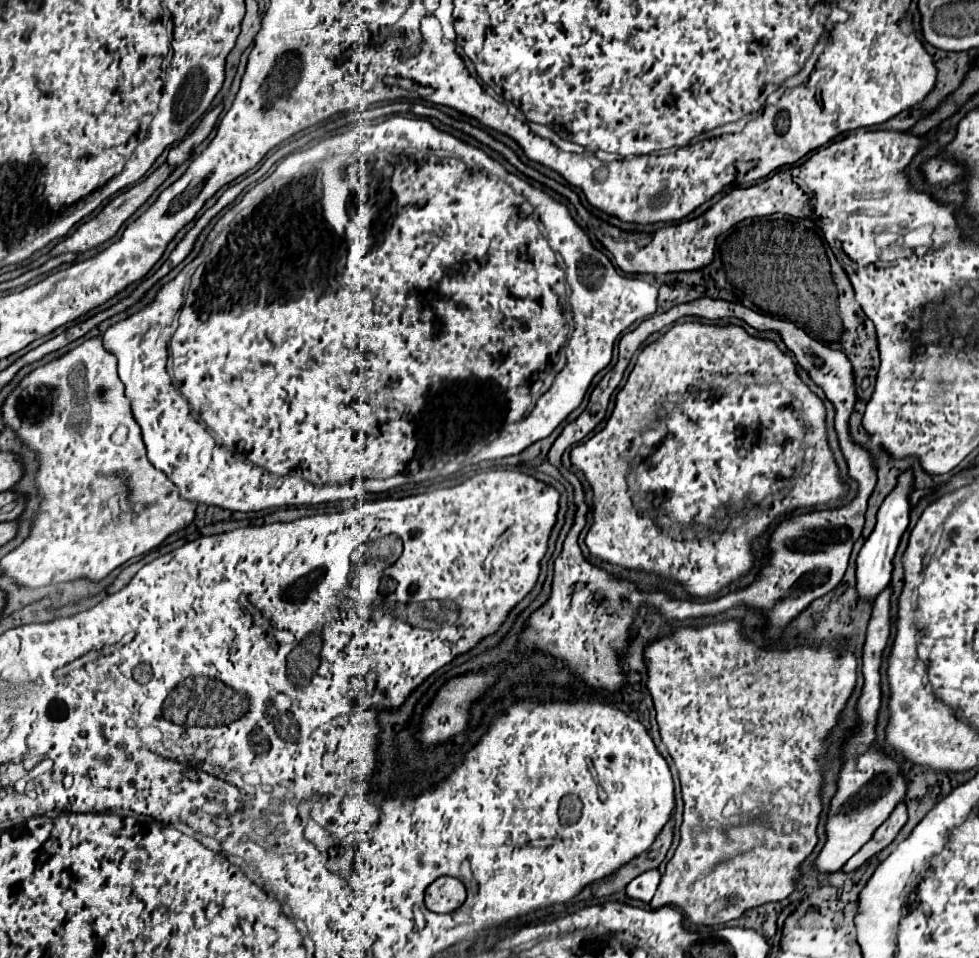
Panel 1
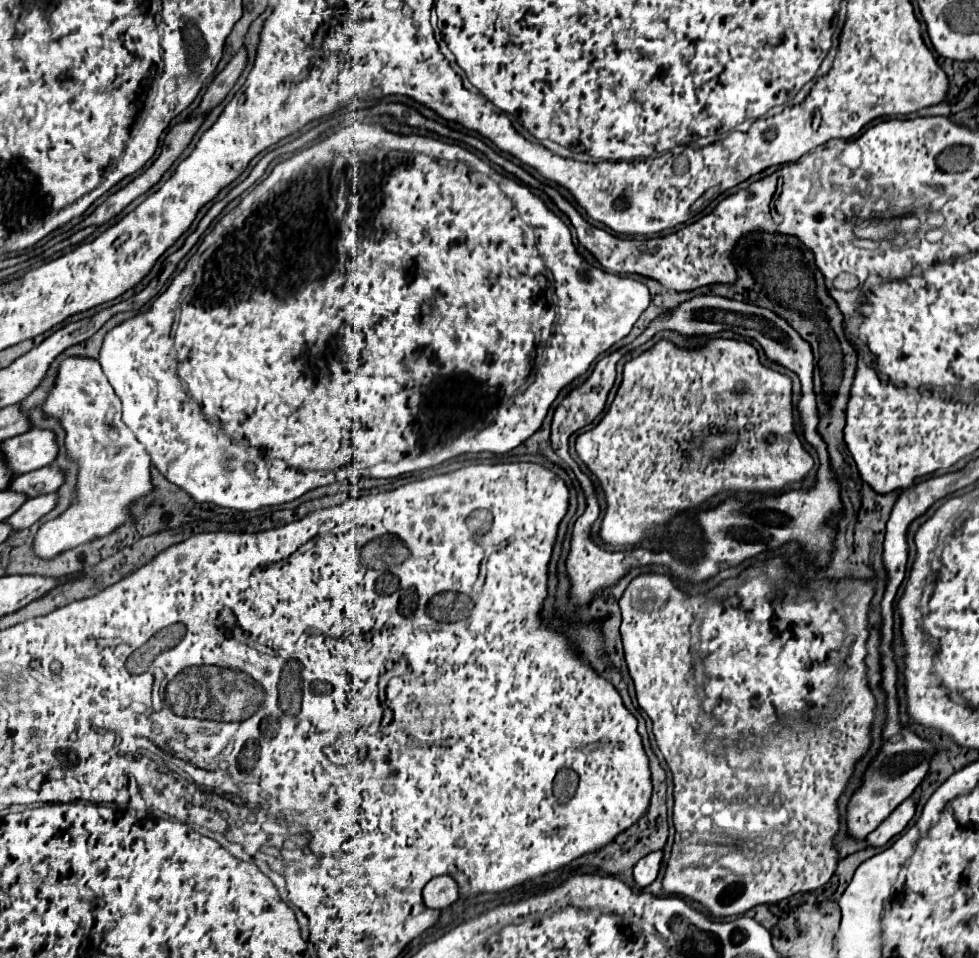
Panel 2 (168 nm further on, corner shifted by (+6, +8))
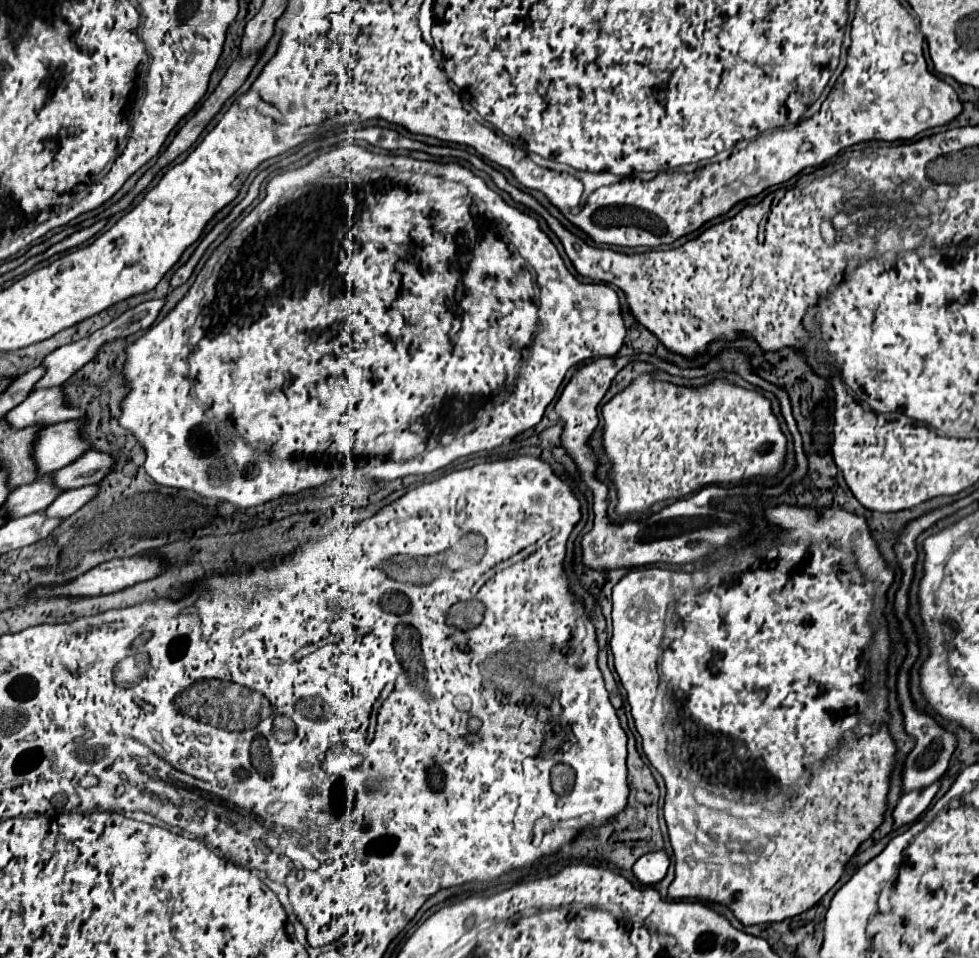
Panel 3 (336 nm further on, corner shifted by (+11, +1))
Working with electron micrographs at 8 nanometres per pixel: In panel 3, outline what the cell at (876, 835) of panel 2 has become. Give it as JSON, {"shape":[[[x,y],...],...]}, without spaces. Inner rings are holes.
{"shape":[[[939,781],[931,783],[929,787],[925,787],[923,791],[915,789],[915,791],[909,791],[905,793],[895,811],[893,811],[893,819],[895,819],[895,825],[901,827],[901,825],[907,825],[907,823],[913,823],[931,803],[931,799],[935,797],[935,793],[939,791]]]}

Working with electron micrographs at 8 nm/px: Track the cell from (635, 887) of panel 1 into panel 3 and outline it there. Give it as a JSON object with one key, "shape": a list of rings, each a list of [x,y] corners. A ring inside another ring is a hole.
{"shape":[[[655,851],[655,853],[647,853],[647,855],[639,857],[637,863],[633,865],[633,873],[643,885],[655,885],[665,877],[667,867],[669,867],[667,853]]]}

